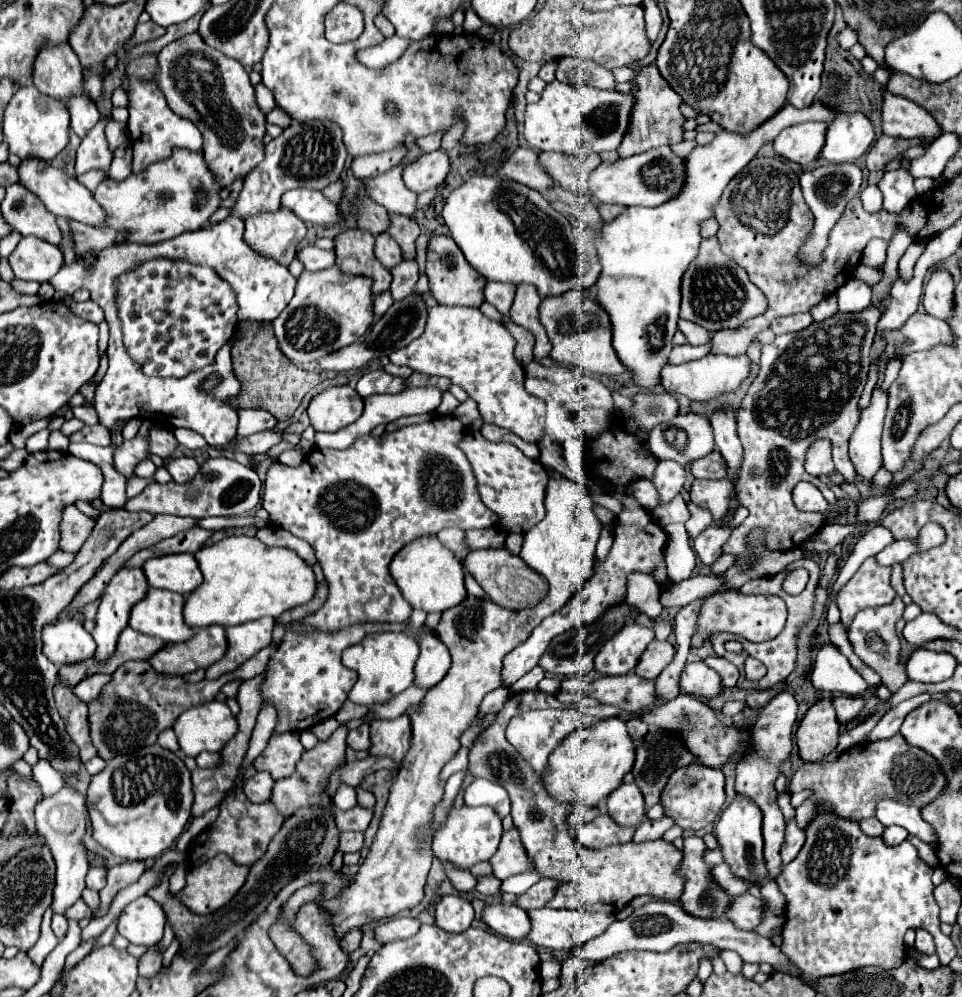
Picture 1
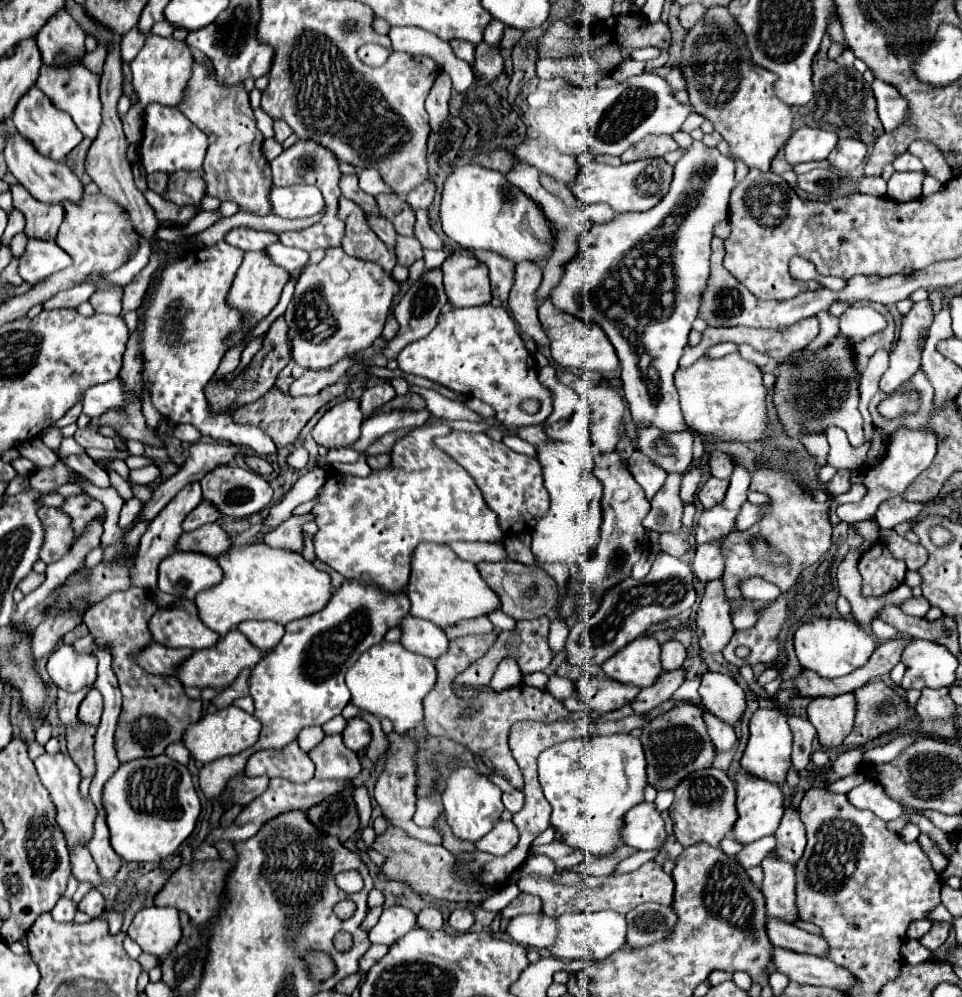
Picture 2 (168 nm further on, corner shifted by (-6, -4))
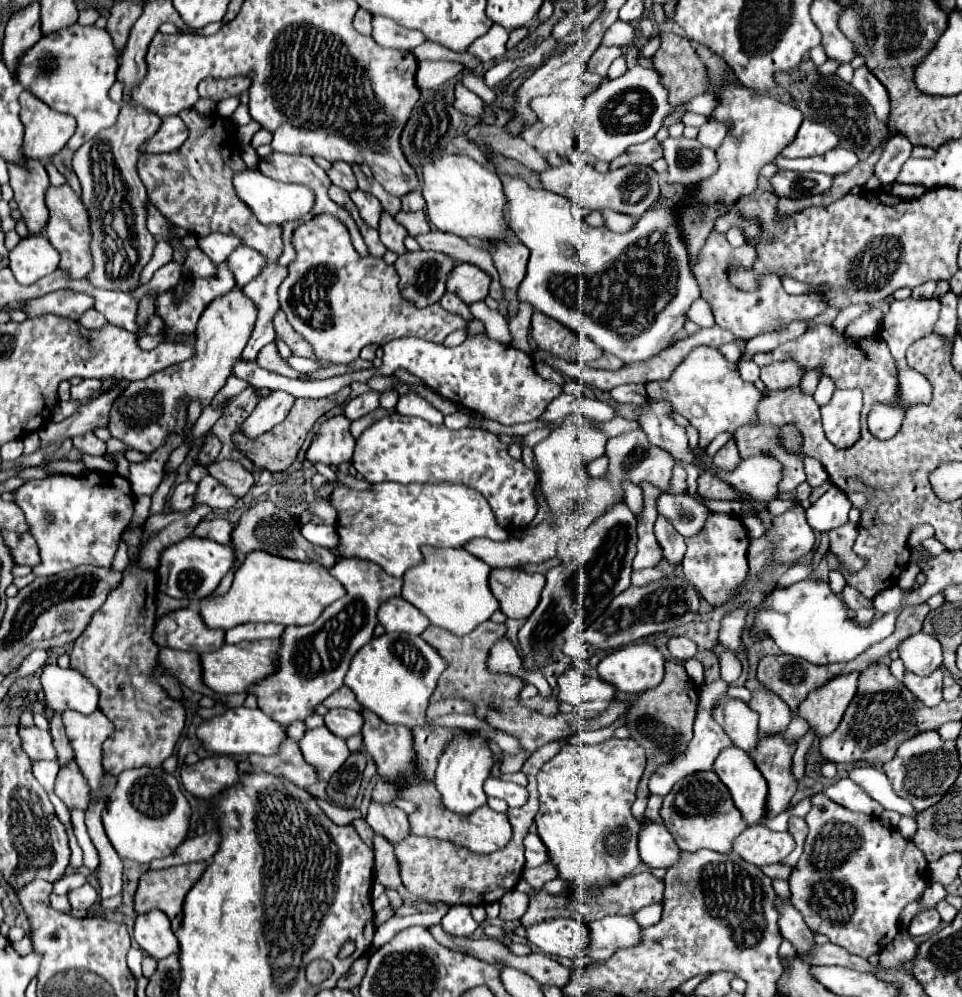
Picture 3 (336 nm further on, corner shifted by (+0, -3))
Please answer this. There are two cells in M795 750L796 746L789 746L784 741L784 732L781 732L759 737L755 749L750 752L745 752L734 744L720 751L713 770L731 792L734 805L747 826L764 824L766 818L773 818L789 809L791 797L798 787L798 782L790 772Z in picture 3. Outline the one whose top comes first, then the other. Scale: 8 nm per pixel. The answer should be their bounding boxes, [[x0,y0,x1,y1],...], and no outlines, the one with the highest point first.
[[748,732,798,818],[713,744,769,826]]

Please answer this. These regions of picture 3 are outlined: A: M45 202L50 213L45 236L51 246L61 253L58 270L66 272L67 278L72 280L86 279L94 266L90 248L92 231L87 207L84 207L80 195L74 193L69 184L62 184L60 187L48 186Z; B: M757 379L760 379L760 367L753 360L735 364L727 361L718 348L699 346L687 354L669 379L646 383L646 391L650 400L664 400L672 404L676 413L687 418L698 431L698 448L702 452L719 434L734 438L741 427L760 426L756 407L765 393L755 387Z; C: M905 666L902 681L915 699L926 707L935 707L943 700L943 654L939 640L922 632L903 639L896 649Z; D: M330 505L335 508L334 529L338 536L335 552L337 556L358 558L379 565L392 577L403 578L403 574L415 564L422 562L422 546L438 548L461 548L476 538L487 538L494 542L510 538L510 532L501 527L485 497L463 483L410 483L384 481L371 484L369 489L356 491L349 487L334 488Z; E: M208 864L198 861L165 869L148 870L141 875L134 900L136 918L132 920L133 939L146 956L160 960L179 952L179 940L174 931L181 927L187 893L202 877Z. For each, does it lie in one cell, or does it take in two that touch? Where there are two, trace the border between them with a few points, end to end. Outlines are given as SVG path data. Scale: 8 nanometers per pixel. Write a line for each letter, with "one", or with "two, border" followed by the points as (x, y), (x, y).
A: one
B: two, border (736, 364), (739, 375), (744, 380), (753, 383)
C: two, border (942, 668), (936, 668), (926, 676), (906, 672)
D: one
E: two, border (136, 914), (158, 908), (166, 915), (170, 921), (170, 926), (174, 930)

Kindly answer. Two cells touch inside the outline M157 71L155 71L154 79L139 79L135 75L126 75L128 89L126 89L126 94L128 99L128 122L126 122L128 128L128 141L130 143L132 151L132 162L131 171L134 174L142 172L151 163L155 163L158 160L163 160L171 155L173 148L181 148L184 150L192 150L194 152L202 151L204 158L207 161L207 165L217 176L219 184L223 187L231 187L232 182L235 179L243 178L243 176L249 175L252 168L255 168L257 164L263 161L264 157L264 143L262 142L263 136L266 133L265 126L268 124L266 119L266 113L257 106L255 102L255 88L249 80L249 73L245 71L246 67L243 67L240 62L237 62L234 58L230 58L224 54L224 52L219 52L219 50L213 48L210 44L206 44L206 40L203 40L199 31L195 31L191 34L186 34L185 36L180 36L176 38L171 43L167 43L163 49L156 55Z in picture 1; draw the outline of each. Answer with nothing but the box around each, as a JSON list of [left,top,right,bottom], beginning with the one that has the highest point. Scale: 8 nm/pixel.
[[154,31,268,187],[126,75,202,172]]

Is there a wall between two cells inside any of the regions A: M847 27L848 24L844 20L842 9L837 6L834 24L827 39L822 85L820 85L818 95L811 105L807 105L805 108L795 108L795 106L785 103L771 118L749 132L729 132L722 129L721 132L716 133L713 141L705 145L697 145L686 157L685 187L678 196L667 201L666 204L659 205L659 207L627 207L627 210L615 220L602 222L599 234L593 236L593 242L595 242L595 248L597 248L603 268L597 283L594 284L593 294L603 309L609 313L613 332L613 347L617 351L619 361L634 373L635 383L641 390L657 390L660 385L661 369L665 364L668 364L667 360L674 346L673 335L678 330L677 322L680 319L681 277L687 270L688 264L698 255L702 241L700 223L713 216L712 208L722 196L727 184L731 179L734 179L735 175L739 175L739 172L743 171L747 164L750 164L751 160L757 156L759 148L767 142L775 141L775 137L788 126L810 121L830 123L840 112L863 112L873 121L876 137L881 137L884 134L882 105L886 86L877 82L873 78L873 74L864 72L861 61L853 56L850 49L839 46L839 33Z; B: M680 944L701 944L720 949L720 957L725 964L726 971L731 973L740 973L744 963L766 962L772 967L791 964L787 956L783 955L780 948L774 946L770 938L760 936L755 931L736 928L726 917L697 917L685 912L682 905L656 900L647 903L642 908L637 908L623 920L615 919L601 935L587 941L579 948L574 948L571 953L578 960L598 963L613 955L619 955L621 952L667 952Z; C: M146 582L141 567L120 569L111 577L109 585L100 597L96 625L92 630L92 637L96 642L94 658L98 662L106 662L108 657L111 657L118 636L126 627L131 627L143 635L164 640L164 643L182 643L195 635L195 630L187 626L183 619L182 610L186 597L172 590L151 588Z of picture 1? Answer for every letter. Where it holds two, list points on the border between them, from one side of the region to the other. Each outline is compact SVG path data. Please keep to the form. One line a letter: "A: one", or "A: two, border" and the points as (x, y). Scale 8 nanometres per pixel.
A: two, border (814, 101), (820, 100), (832, 105), (838, 112)
B: two, border (720, 951), (722, 949), (731, 949), (739, 956), (743, 963)
C: two, border (149, 586), (146, 592), (130, 608), (127, 621), (128, 626)

